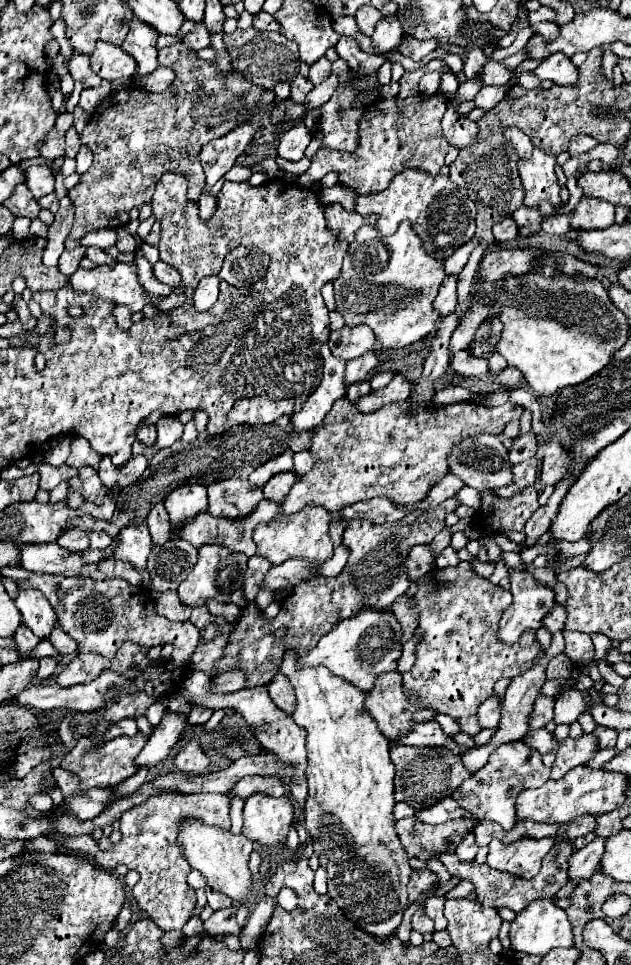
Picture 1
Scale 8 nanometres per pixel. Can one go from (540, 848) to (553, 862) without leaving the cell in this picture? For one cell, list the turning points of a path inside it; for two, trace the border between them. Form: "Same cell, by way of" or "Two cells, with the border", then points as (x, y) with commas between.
Two cells, with the border (486, 863), (491, 868), (506, 872), (508, 875), (531, 880), (540, 872), (543, 858), (554, 846)

